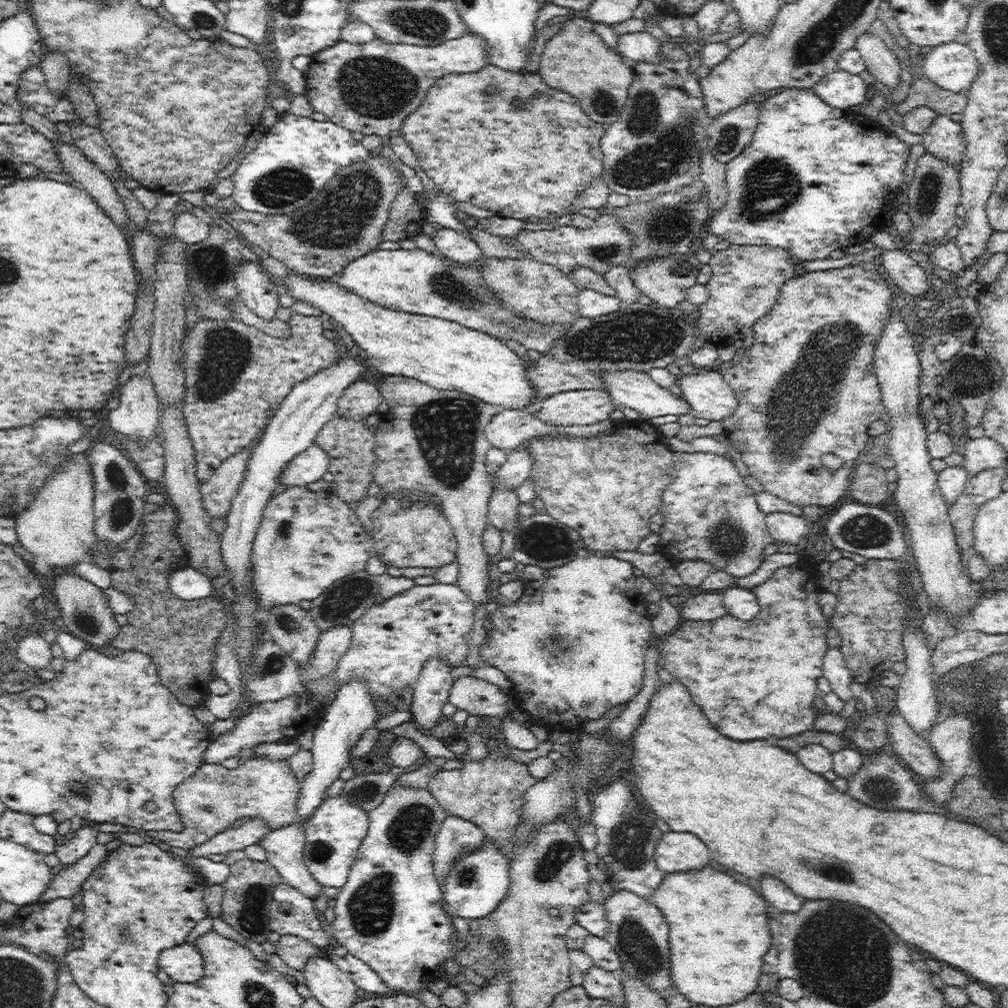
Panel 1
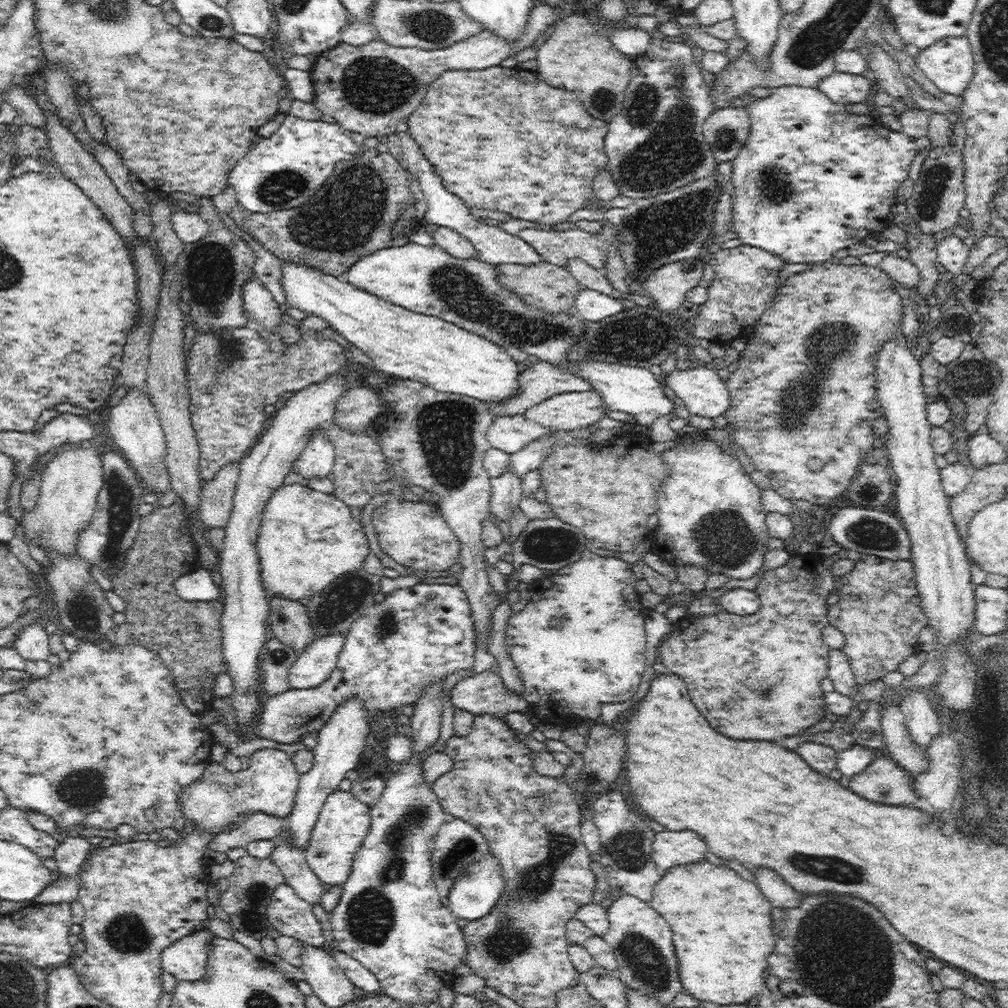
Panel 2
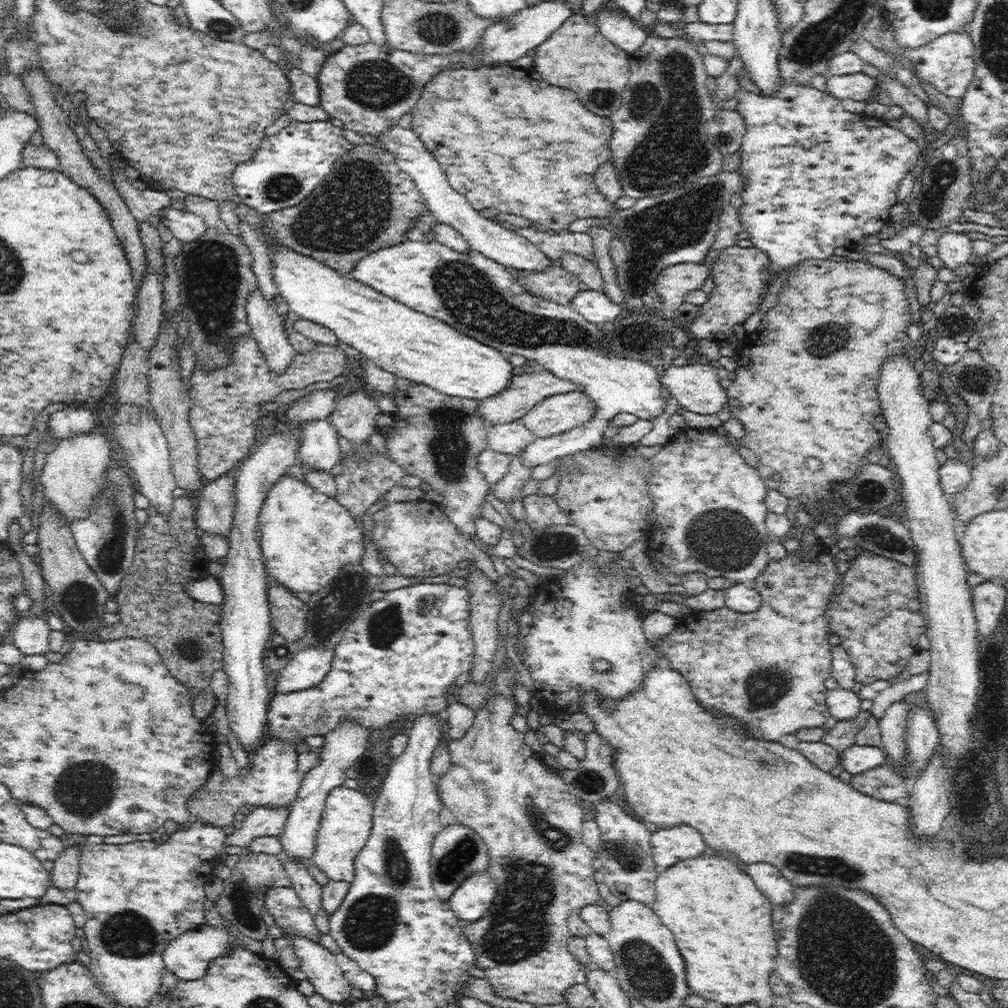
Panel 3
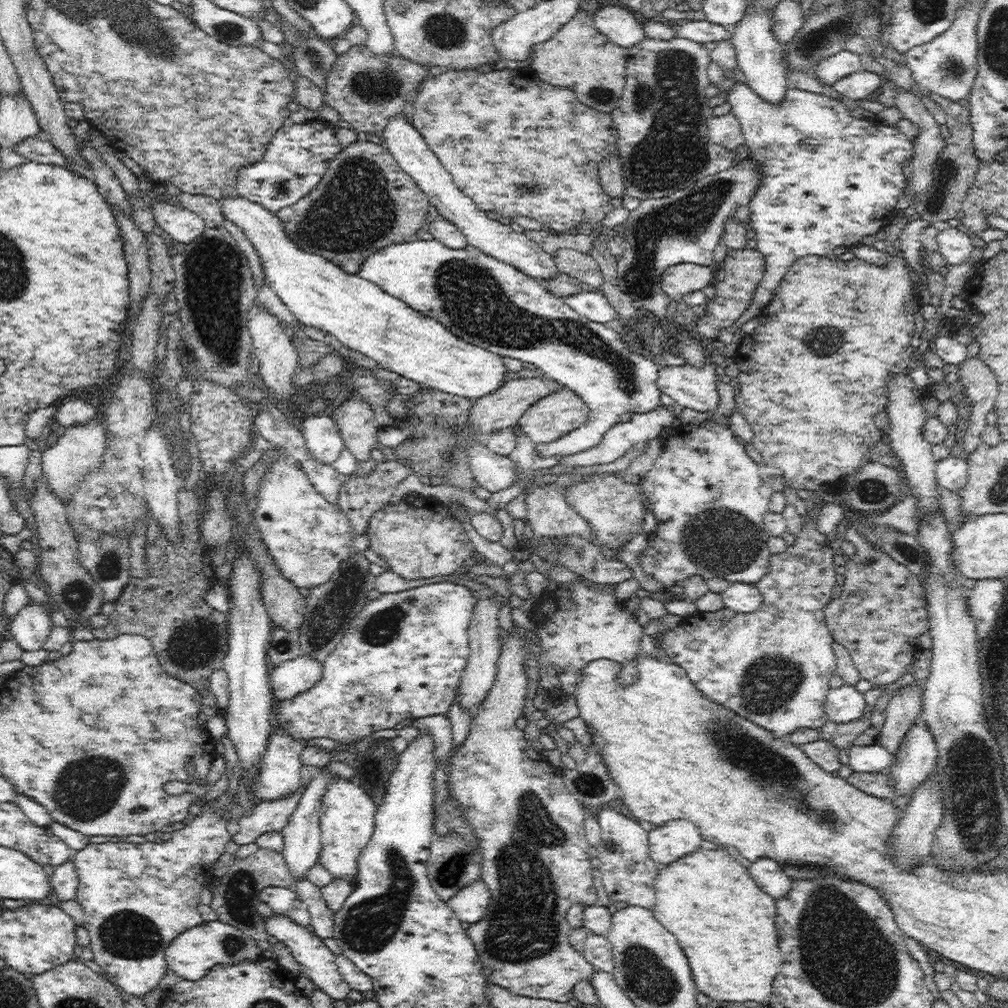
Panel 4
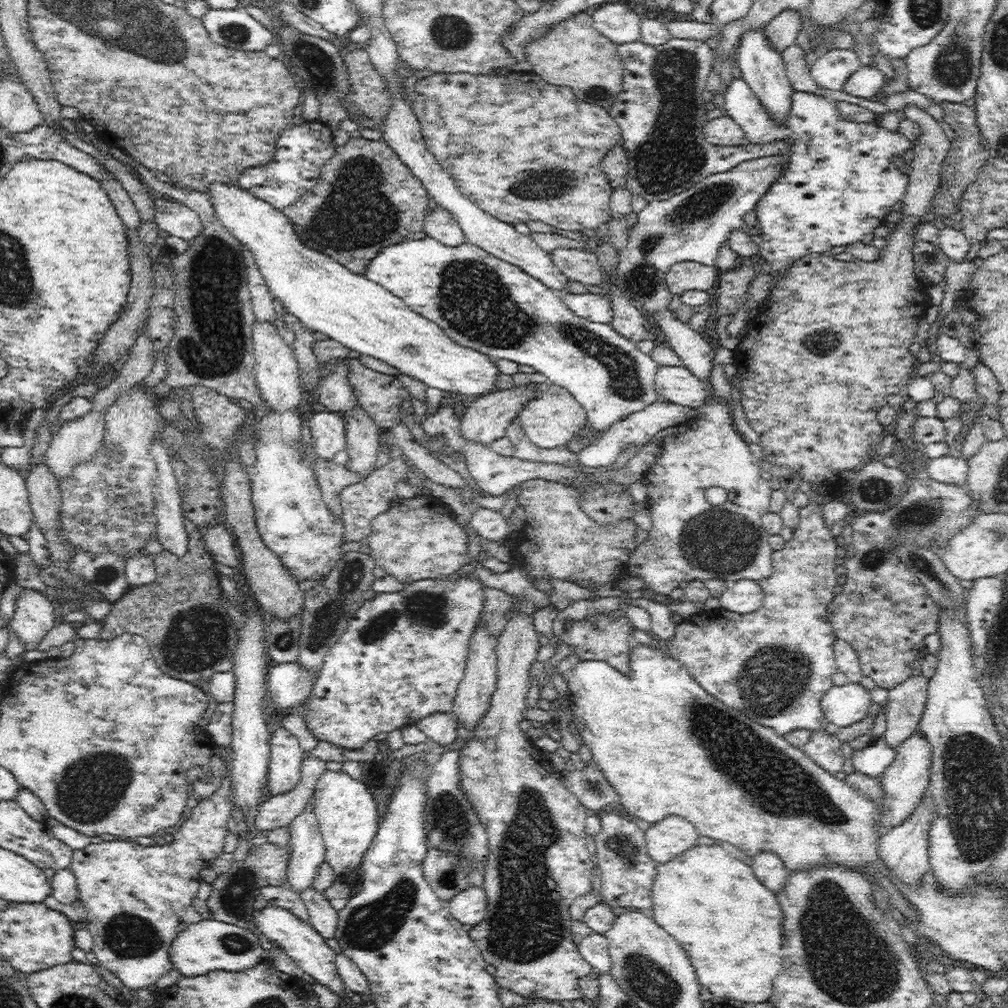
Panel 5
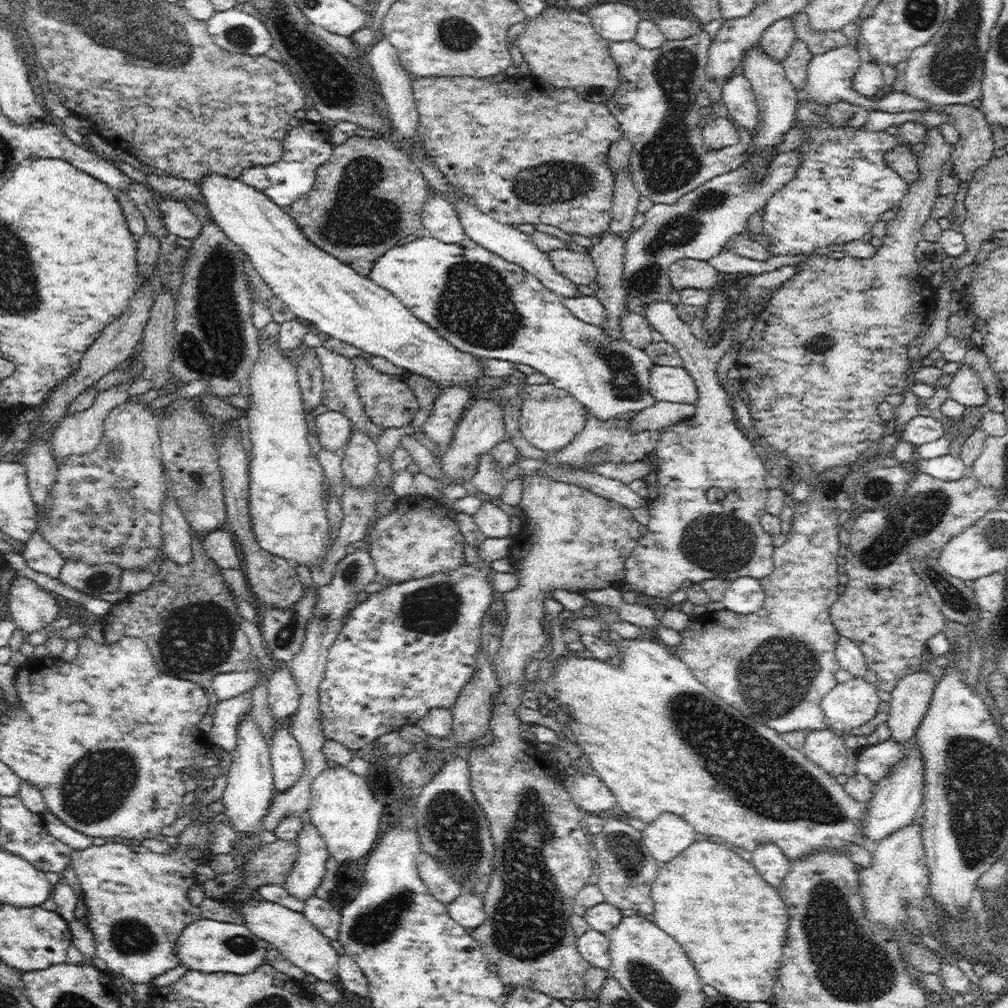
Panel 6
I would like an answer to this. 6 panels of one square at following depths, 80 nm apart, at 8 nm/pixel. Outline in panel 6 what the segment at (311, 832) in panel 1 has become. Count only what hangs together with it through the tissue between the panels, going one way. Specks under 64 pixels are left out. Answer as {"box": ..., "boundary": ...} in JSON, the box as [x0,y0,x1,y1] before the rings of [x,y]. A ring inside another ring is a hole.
{"box":[306,766,382,866],"boundary":[[[345,766],[328,767],[321,772],[311,786],[311,799],[306,816],[324,840],[330,858],[340,866],[348,866],[374,848],[378,838],[382,806],[376,802],[364,775],[358,775]]]}

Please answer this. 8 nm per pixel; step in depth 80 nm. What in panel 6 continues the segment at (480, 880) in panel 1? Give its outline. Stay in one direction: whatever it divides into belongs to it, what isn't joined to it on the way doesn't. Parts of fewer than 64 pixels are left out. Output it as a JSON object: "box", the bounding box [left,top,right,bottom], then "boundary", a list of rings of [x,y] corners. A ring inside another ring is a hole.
{"box":[447,889,486,928],"boundary":[[[463,889],[461,896],[447,905],[449,915],[464,928],[476,928],[486,918],[484,900],[469,890]]]}

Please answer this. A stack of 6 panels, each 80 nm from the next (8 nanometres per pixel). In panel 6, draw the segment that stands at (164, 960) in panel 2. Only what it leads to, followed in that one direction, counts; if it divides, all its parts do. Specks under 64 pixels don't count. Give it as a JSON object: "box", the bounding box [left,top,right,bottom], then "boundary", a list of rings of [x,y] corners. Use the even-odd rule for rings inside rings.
{"box":[174,917,269,975],"boundary":[[[202,917],[182,931],[176,940],[174,953],[188,971],[244,975],[255,972],[266,963],[269,949],[265,940],[254,936],[242,923],[218,922]]]}

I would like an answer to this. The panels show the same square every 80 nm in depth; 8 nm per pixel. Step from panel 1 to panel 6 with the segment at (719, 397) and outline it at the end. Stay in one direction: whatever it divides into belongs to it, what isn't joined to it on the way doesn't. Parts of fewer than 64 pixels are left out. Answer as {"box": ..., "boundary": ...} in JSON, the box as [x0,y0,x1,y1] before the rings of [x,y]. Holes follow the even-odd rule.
{"box":[650,365,700,404],"boundary":[[[654,365],[650,372],[650,395],[655,400],[696,404],[700,394],[692,376],[683,366]]]}

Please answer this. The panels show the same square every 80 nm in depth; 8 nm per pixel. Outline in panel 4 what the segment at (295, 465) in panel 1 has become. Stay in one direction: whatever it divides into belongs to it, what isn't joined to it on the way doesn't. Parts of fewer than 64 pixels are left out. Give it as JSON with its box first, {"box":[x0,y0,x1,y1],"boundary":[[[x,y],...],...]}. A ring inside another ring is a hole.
{"box":[302,413,345,465],"boundary":[[[330,413],[308,417],[302,425],[306,451],[318,461],[331,465],[345,449],[340,429]]]}

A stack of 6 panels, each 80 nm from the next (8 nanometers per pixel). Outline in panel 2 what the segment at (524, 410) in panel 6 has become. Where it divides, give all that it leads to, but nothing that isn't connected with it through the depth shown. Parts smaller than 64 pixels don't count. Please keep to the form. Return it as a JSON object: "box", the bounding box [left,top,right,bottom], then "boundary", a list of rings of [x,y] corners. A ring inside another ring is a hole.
{"box":[525,390,607,432],"boundary":[[[592,390],[556,394],[532,406],[525,416],[550,431],[573,432],[594,425],[607,416],[607,412],[602,397]]]}

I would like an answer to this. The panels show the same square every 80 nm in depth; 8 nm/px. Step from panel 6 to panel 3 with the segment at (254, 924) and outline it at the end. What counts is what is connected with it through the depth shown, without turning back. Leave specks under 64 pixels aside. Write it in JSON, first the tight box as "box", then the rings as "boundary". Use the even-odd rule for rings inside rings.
{"box":[288,933,353,1004],"boundary":[[[288,933],[299,960],[299,968],[306,973],[315,992],[329,1003],[347,1004],[351,999],[353,986],[340,969],[335,954],[316,941]]]}

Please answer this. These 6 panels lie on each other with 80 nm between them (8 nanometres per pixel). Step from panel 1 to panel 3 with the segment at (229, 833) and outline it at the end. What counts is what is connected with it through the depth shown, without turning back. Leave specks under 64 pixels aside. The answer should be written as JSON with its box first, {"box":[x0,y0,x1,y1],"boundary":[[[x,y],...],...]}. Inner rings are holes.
{"box":[225,806,289,848],"boundary":[[[257,806],[250,809],[246,818],[238,824],[234,834],[226,836],[225,848],[230,845],[248,847],[252,840],[262,836],[282,835],[287,822],[289,807]]]}

